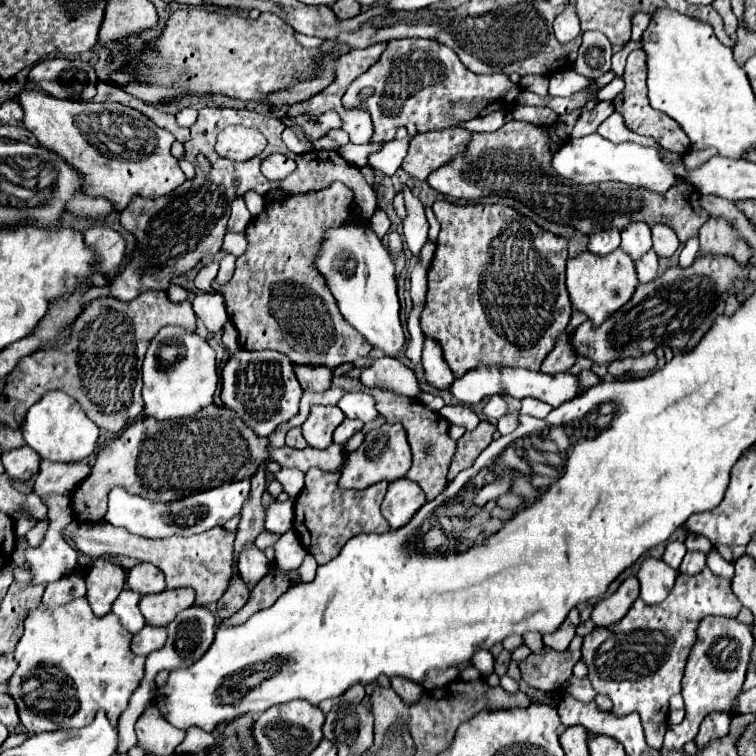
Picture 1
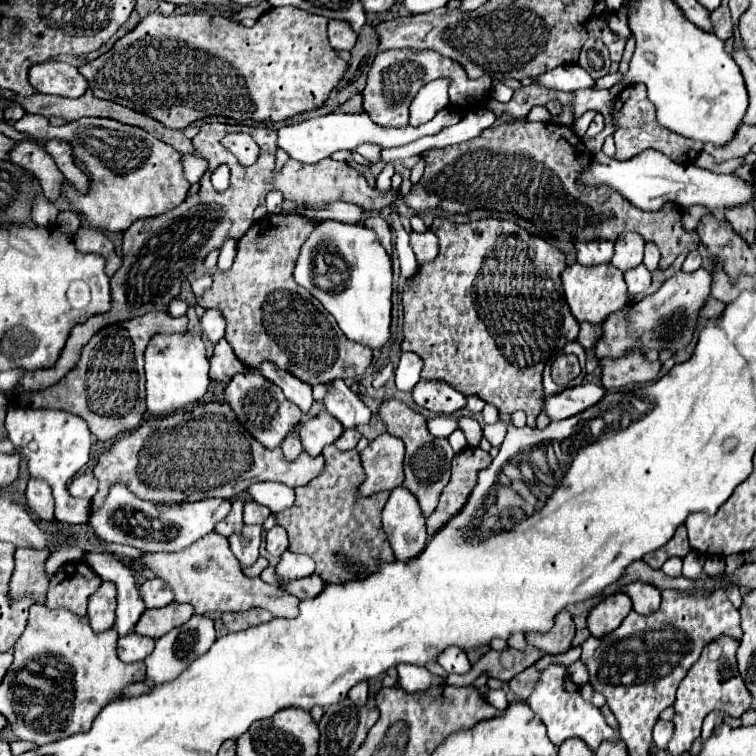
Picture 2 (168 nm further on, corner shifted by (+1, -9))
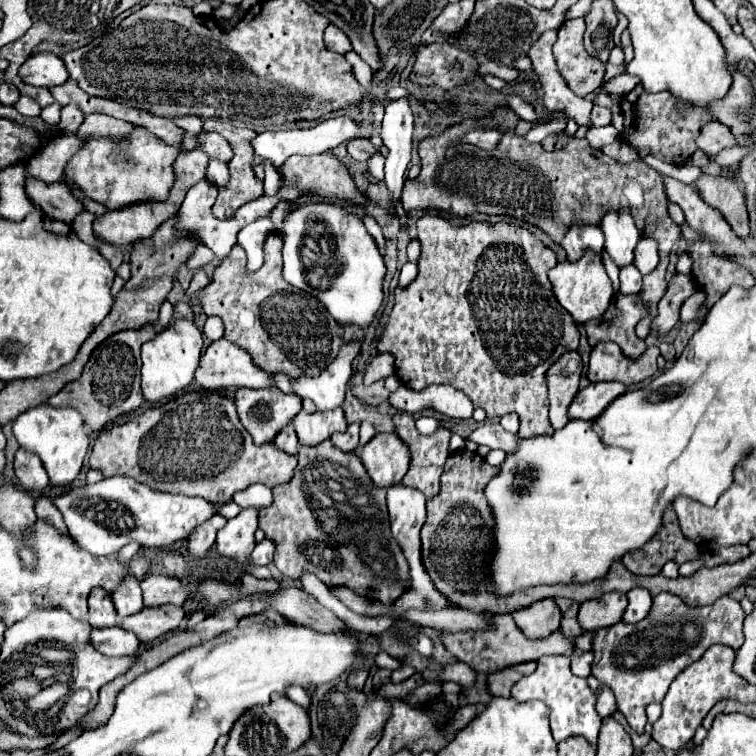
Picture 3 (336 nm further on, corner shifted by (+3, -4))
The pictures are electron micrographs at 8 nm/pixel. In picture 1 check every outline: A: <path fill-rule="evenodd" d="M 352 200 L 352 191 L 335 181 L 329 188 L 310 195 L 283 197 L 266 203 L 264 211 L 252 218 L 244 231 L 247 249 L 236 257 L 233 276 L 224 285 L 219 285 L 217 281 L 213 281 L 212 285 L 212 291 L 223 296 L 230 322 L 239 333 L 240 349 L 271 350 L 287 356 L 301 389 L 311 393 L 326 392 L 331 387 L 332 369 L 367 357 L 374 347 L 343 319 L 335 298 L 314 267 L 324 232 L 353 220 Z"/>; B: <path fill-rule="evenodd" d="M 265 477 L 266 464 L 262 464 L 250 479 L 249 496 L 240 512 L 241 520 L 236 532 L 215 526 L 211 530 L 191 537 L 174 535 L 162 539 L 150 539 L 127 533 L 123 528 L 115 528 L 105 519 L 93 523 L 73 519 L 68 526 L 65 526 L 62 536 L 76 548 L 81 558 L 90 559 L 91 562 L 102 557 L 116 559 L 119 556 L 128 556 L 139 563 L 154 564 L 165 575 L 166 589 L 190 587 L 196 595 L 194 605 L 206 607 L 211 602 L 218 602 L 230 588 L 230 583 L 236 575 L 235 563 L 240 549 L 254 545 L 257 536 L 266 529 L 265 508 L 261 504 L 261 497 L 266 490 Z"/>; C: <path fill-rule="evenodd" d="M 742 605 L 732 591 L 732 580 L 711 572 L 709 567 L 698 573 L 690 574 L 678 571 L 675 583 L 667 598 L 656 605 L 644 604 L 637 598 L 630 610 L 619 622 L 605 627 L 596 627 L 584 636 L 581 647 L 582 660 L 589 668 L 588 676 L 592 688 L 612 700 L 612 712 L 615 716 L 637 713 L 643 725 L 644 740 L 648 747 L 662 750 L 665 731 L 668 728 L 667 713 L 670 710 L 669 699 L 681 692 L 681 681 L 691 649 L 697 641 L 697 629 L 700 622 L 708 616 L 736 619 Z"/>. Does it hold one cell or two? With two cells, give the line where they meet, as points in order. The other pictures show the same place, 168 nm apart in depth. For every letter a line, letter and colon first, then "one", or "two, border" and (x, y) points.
A: two, border (292, 365), (294, 363), (310, 364), (326, 366), (331, 369)
B: two, border (236, 532), (233, 540), (234, 563)
C: one

